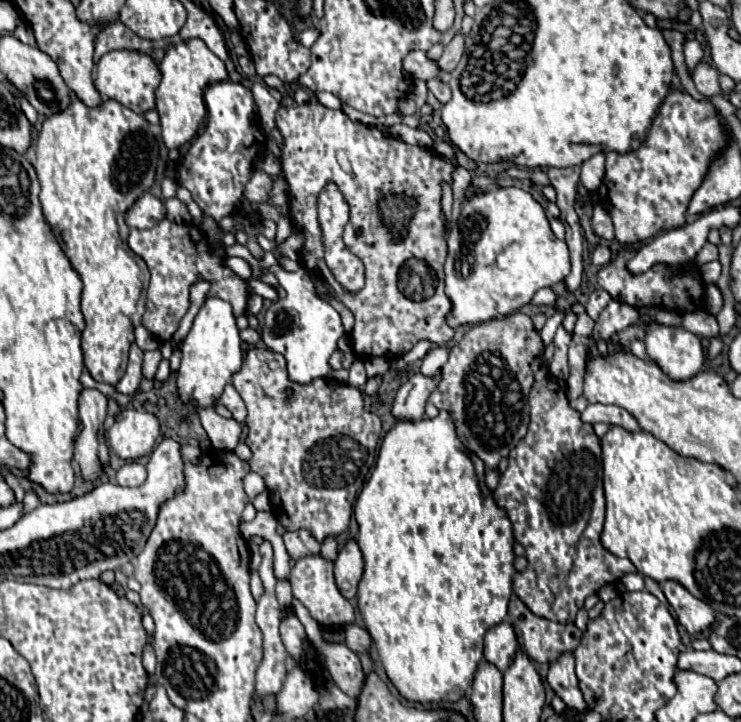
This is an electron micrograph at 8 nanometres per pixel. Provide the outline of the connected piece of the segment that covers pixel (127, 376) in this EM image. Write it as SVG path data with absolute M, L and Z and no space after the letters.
M131 344L127 370L125 370L123 378L113 386L115 392L119 392L119 394L133 394L139 388L139 382L143 378L141 376L141 362L143 362L143 352L137 348L137 344Z

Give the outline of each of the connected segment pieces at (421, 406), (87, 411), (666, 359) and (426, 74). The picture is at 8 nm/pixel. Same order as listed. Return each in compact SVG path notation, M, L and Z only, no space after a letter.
M441 370L435 376L425 376L421 372L413 374L399 390L393 402L393 416L399 418L421 418L425 414L425 402L429 394L437 388L441 380Z
M83 388L79 394L79 418L83 432L73 446L73 460L81 466L85 480L95 480L103 464L109 460L107 442L103 440L103 420L107 414L107 398L93 388Z
M651 324L645 336L645 348L647 356L677 382L699 374L705 362L701 340L681 326Z
M421 50L409 52L403 58L403 70L405 70L407 76L419 78L419 80L425 80L425 82L431 80L431 78L437 78L437 80L445 80L447 78L445 74L439 74L439 68L435 66L435 62L427 60L427 56Z

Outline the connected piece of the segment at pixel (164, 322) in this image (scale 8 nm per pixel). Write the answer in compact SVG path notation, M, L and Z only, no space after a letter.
M165 218L157 226L149 230L137 230L131 228L129 234L129 246L131 250L141 256L151 272L151 282L147 290L147 308L143 314L143 326L159 340L165 342L169 340L175 330L179 328L181 318L185 316L189 308L189 286L197 282L199 278L211 280L211 290L209 296L219 296L227 302L231 302L235 316L245 314L247 306L247 288L245 280L239 278L235 272L231 272L225 262L211 252L205 236L201 230L193 224L175 224L173 220Z

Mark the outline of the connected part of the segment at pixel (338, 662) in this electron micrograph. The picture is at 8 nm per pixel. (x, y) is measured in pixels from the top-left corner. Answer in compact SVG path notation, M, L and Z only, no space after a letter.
M293 598L293 602L291 602L291 612L305 626L307 638L325 656L325 664L327 664L335 684L347 696L357 698L359 690L363 688L363 680L365 680L365 674L363 674L363 668L361 668L361 662L359 662L357 654L351 652L345 644L329 644L329 642L325 642L323 636L321 636L319 624L309 616L309 610L297 598Z

